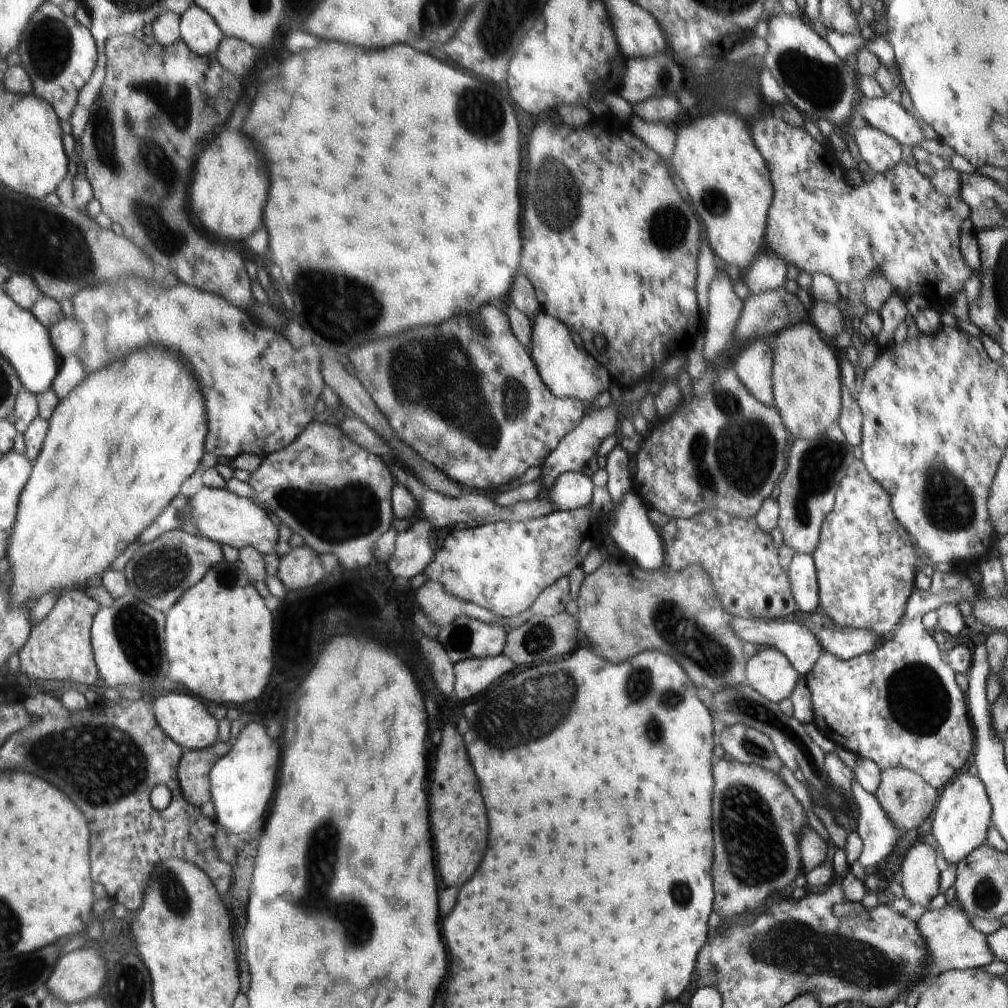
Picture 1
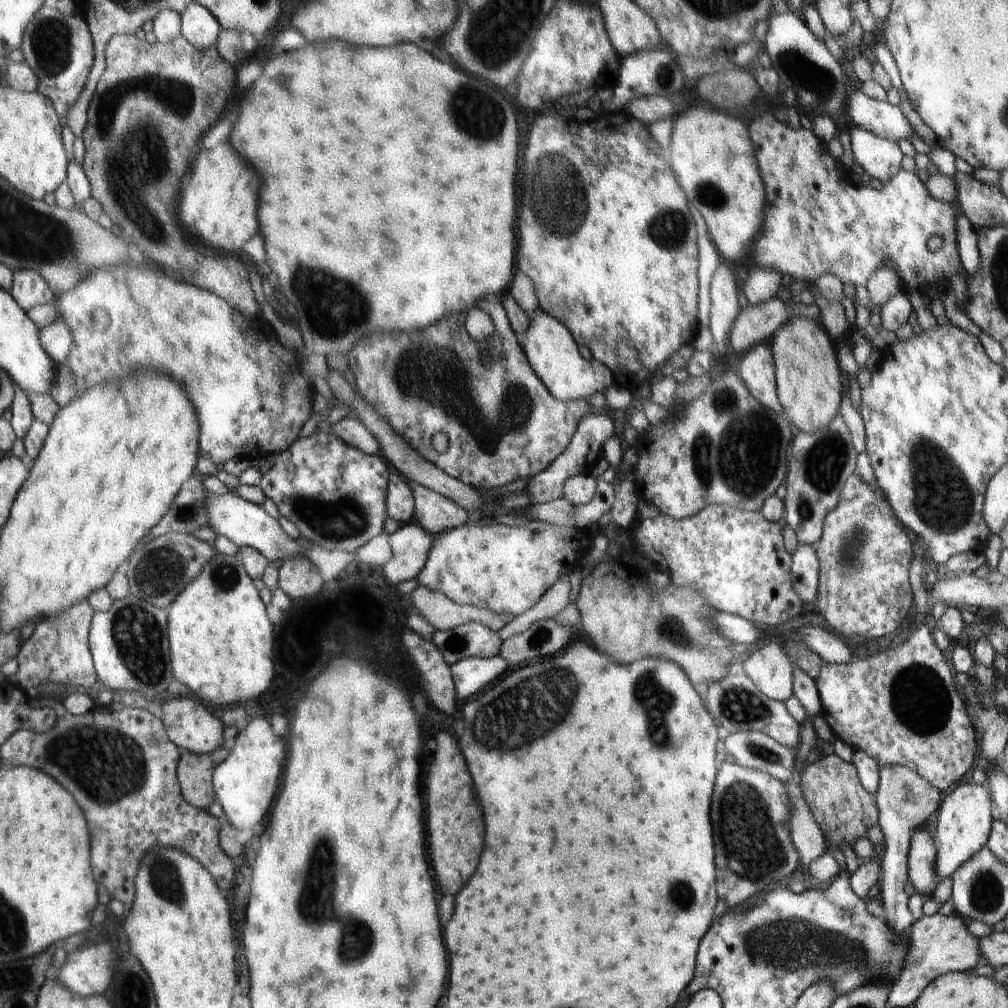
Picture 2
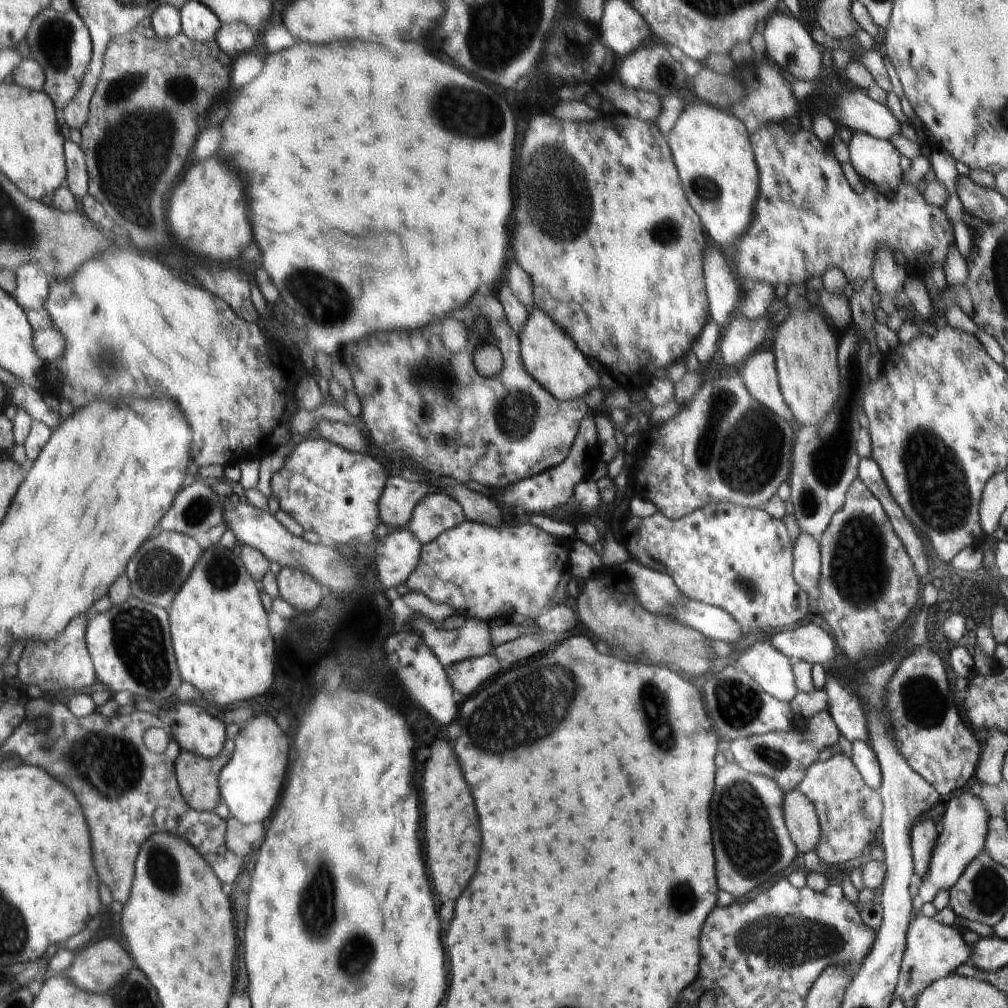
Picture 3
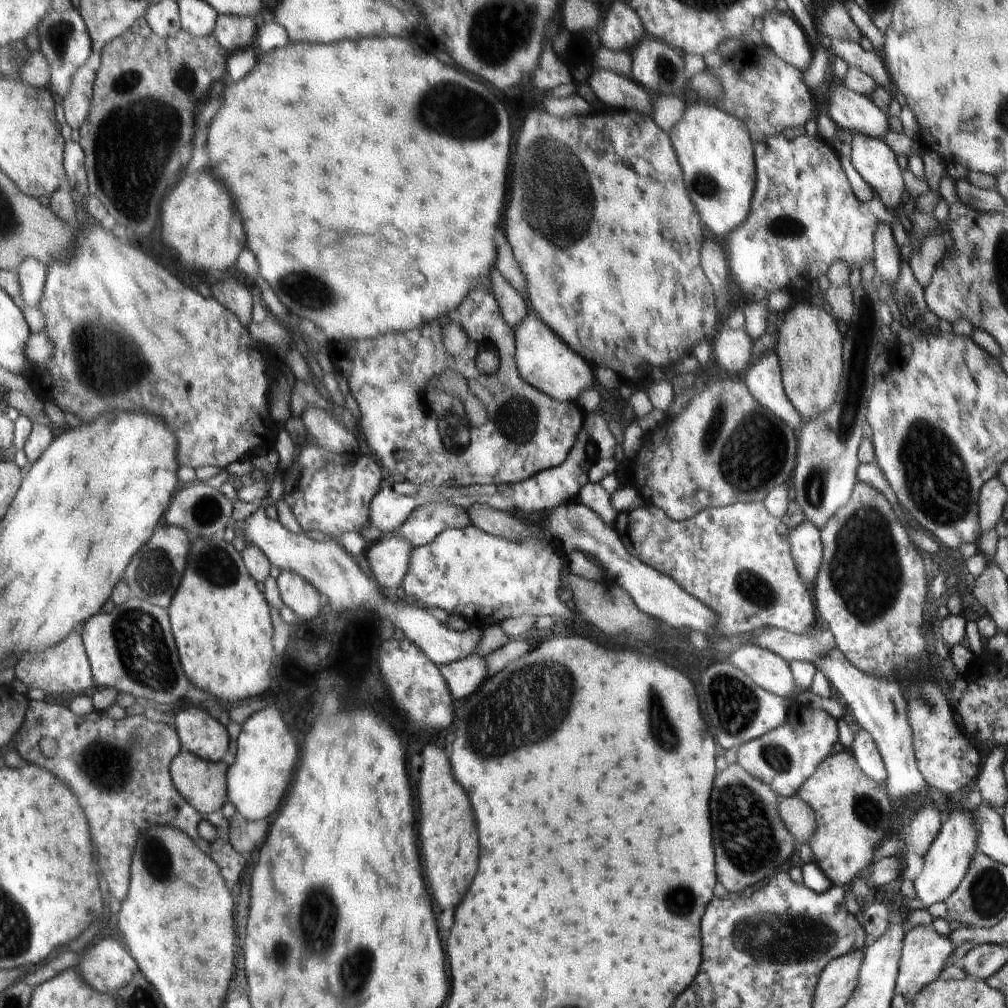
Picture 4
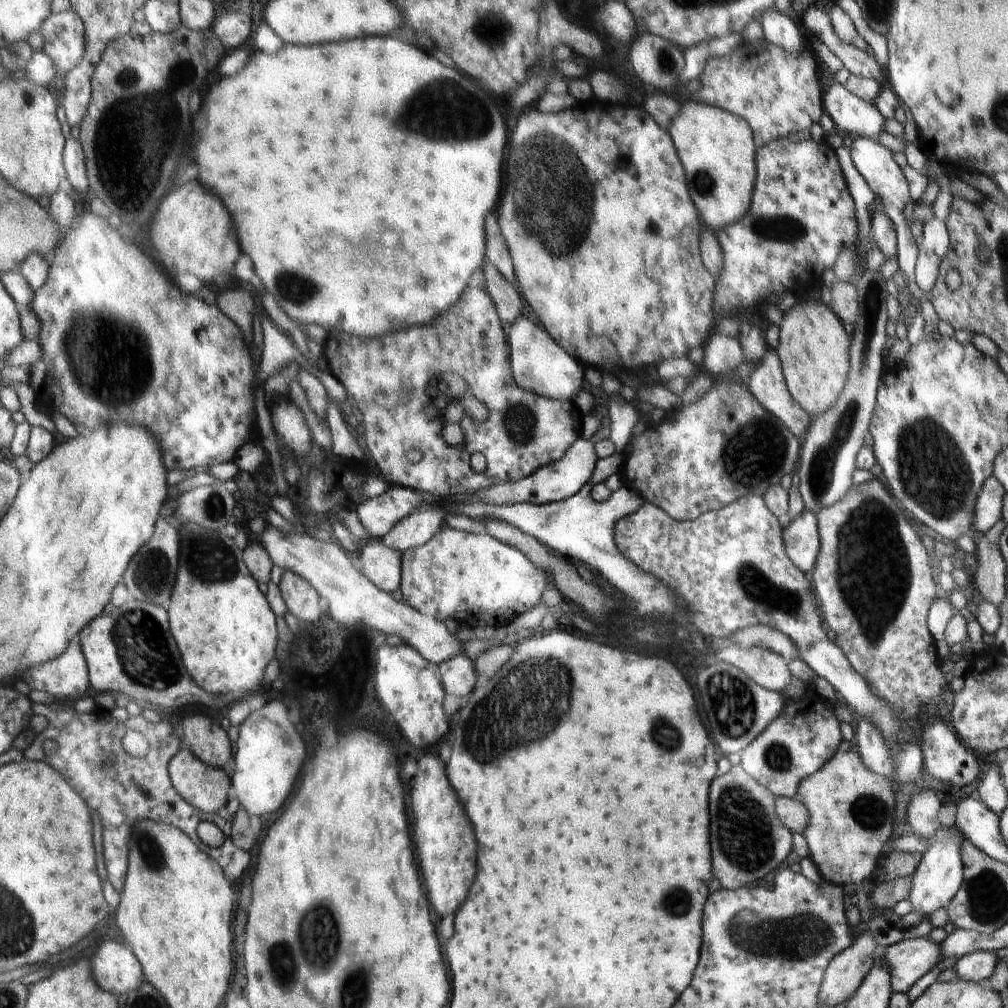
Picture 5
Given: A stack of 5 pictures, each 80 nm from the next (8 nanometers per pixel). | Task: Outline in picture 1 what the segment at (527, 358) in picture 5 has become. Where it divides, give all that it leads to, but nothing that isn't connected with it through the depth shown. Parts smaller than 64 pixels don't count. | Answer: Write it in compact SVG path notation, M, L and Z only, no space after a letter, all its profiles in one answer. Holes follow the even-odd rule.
M543 310L532 318L532 324L532 346L528 353L540 378L554 396L570 397L591 405L598 394L609 390L613 383L611 374L590 353L574 345L567 326Z

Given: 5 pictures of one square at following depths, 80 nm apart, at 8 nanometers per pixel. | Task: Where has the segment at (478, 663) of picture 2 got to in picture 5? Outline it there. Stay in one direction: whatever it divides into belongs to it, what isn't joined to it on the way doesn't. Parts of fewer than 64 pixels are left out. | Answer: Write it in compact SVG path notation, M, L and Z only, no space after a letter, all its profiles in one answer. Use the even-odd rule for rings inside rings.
M462 653L441 662L438 666L438 677L442 680L446 694L454 696L468 696L474 688L476 674L474 674L473 660Z

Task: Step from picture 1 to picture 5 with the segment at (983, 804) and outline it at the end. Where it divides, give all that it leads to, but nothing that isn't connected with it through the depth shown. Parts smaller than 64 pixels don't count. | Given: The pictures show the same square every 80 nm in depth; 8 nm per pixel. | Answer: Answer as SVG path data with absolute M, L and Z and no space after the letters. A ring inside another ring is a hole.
M955 826L941 827L938 830L936 839L932 840L928 850L924 852L911 879L912 886L907 899L910 900L913 911L931 917L937 910L946 909L952 898L956 896L964 882L964 865L959 851L960 839L964 838Z

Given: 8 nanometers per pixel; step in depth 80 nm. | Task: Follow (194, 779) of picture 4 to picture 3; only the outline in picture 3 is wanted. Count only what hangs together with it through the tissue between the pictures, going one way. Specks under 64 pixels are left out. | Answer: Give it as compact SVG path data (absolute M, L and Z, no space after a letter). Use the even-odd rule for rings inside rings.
M184 749L180 751L176 776L183 798L197 811L212 813L222 802L218 780L227 764L224 754L207 759Z

